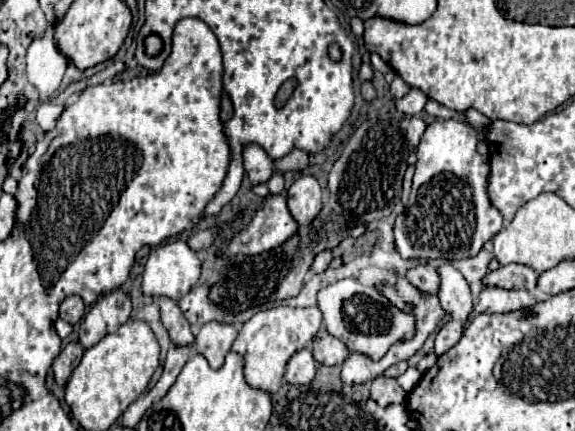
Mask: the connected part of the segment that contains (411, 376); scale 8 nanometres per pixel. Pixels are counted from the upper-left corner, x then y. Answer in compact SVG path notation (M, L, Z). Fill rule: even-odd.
M409 367L403 375L397 377L397 381L401 383L401 387L403 387L405 391L411 391L419 379L421 379L421 373L419 373L415 367Z

